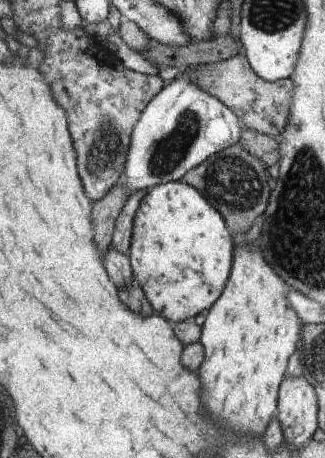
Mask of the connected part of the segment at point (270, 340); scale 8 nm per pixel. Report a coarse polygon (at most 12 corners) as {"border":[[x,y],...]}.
{"border":[[257,244],[200,343],[203,404],[265,436],[300,344],[293,290]]}

